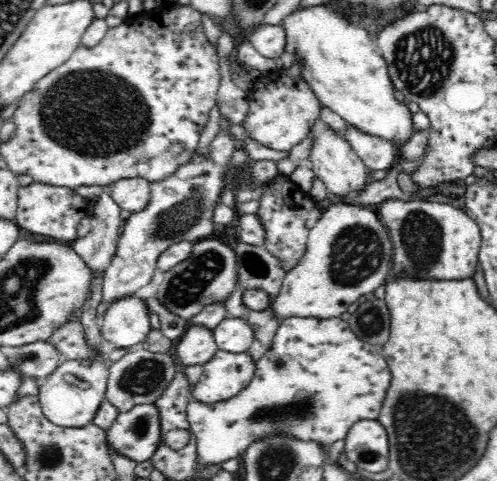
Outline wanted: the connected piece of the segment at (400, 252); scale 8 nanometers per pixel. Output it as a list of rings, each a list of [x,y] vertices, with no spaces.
[[[386,198],[376,207],[393,244],[394,271],[416,278],[454,281],[470,278],[479,262],[481,230],[462,207],[431,200]]]

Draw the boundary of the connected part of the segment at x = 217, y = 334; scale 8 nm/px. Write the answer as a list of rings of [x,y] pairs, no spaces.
[[[228,316],[212,331],[220,350],[232,353],[244,353],[253,341],[253,330],[242,318]]]

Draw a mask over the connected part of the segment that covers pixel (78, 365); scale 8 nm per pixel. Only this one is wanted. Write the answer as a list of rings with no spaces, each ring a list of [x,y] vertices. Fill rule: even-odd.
[[[104,357],[93,361],[61,361],[52,374],[39,382],[37,397],[45,417],[66,428],[90,425],[106,394],[109,363]]]

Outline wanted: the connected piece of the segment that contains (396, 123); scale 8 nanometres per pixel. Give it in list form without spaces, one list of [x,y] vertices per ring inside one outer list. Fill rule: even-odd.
[[[329,2],[315,7],[299,5],[280,25],[286,33],[286,49],[282,56],[275,60],[278,70],[287,71],[292,66],[301,66],[301,78],[308,84],[321,105],[340,115],[346,124],[355,126],[366,134],[385,138],[394,145],[396,151],[409,140],[413,135],[413,108],[407,104],[400,104],[394,97],[395,87],[391,82],[386,61],[376,52],[366,29],[352,26],[344,14]]]

